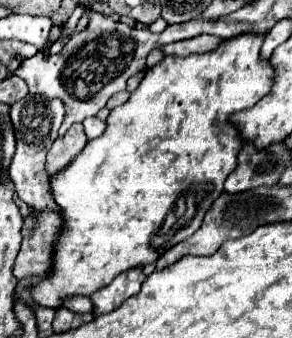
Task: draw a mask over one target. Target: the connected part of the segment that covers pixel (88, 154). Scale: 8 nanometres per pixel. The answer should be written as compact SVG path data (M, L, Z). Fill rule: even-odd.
M242 34L238 38L226 40L218 50L208 52L208 54L192 54L186 58L166 56L160 64L146 70L144 80L130 94L130 100L110 112L110 116L106 120L104 134L90 140L84 146L84 150L60 174L56 174L56 178L50 178L52 198L60 206L60 216L64 218L64 230L60 230L60 238L56 240L56 246L52 246L52 254L54 254L52 270L48 272L46 278L42 278L38 284L32 286L32 300L38 306L56 310L56 308L62 308L64 300L68 300L72 296L90 296L96 290L100 290L102 286L108 286L120 272L126 272L126 270L138 268L138 266L146 266L146 264L154 264L156 258L160 258L160 254L164 254L166 250L170 250L178 242L186 240L188 236L192 236L200 228L204 214L208 212L212 202L222 194L222 184L224 184L226 176L232 172L232 168L236 168L236 156L242 148L236 128L228 124L230 114L244 110L244 108L252 108L260 98L264 98L270 92L270 86L274 82L274 70L272 70L272 66L268 66L270 62L260 58L262 42L264 42L262 34Z

